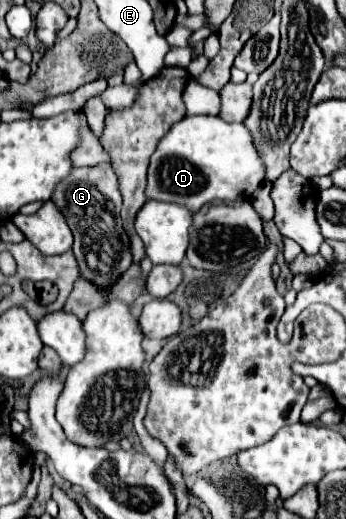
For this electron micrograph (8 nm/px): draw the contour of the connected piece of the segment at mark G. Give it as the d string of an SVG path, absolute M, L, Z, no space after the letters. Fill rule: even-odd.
M99 163L93 167L73 167L71 173L61 183L57 183L51 201L63 213L69 229L73 231L73 253L77 257L81 275L91 283L97 283L99 287L115 283L133 261L129 253L129 237L121 227L121 193L111 163ZM87 255L97 255L99 263L95 267L89 267Z

